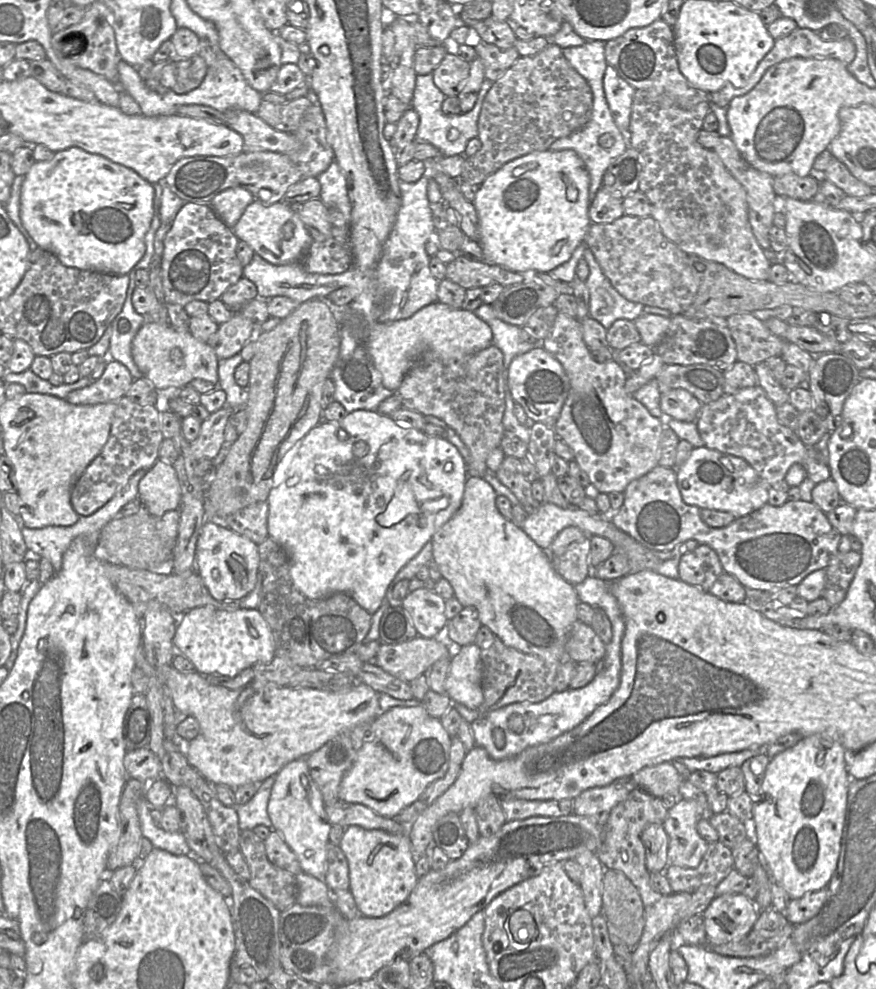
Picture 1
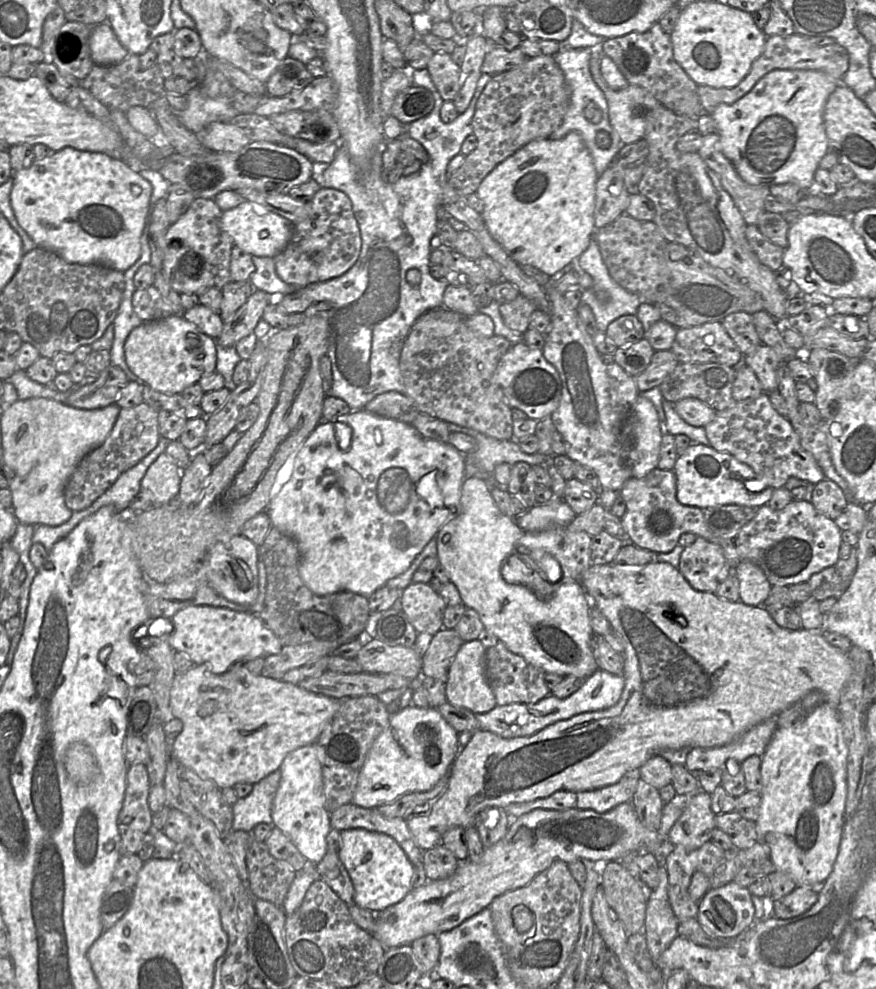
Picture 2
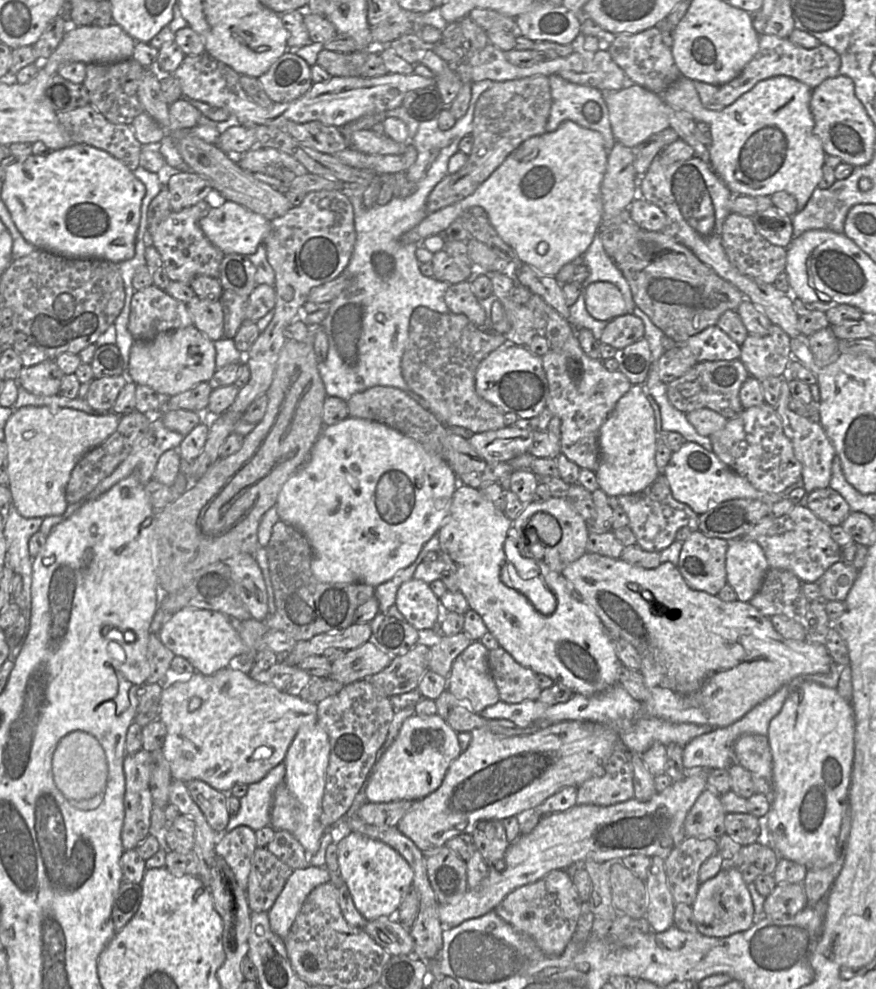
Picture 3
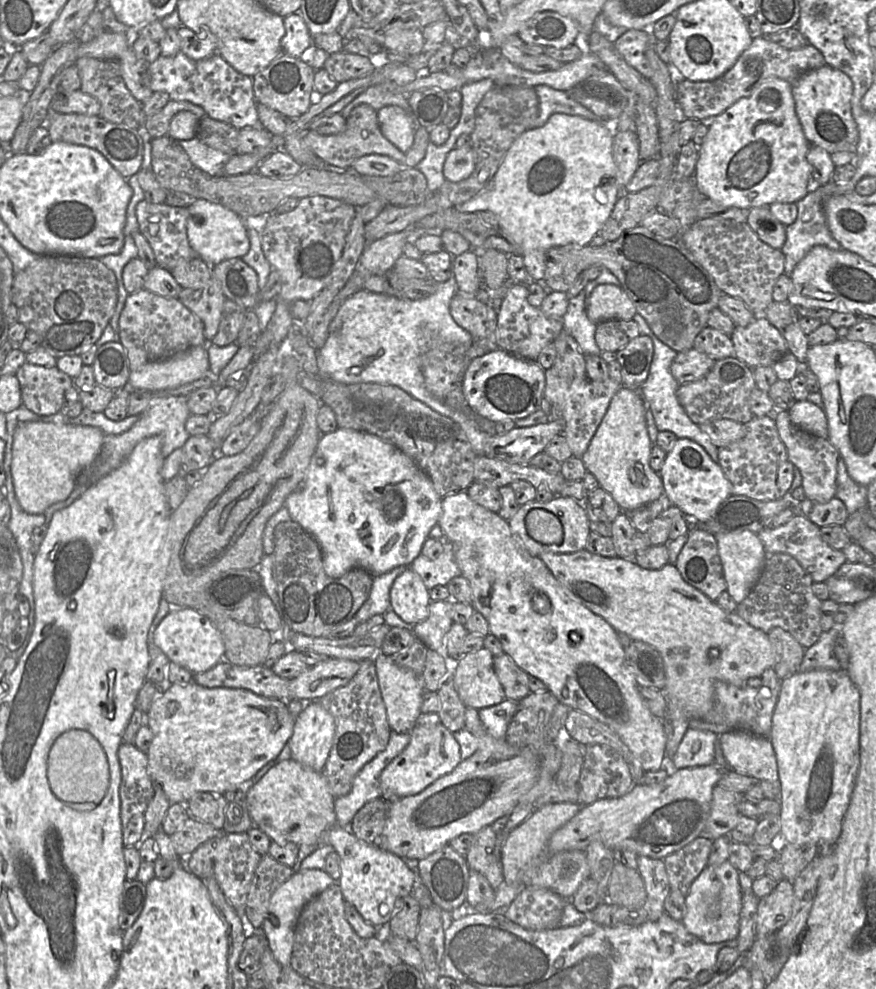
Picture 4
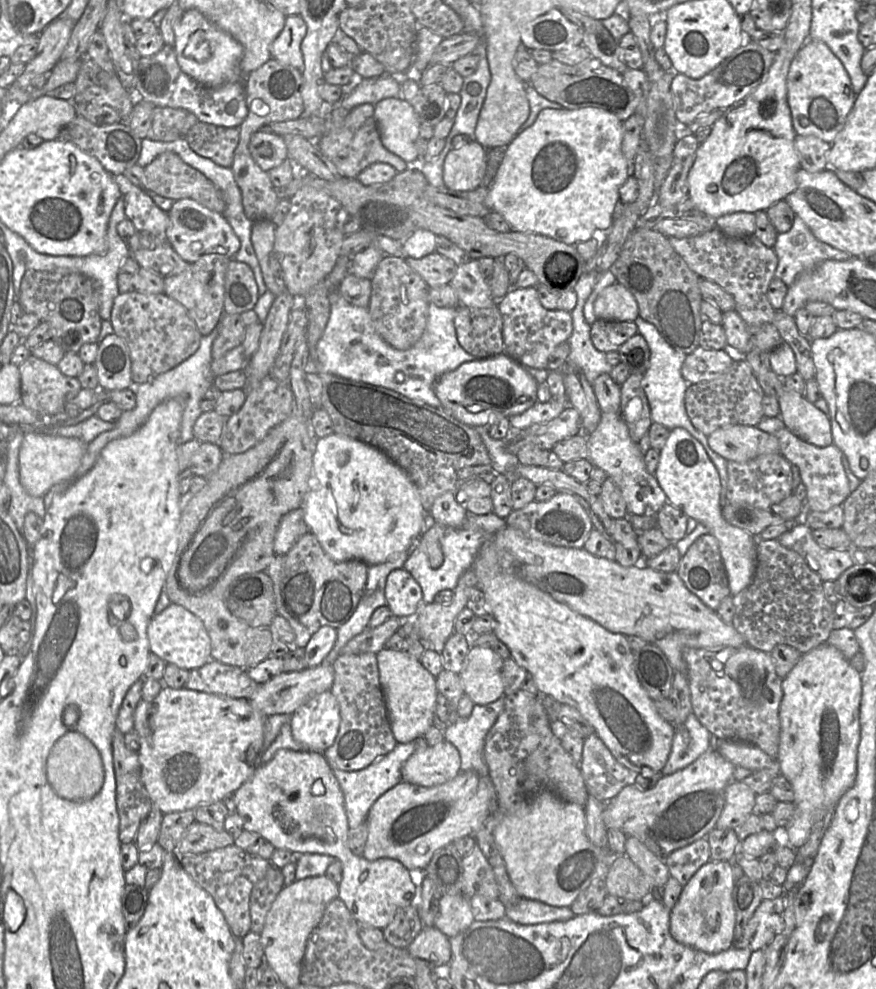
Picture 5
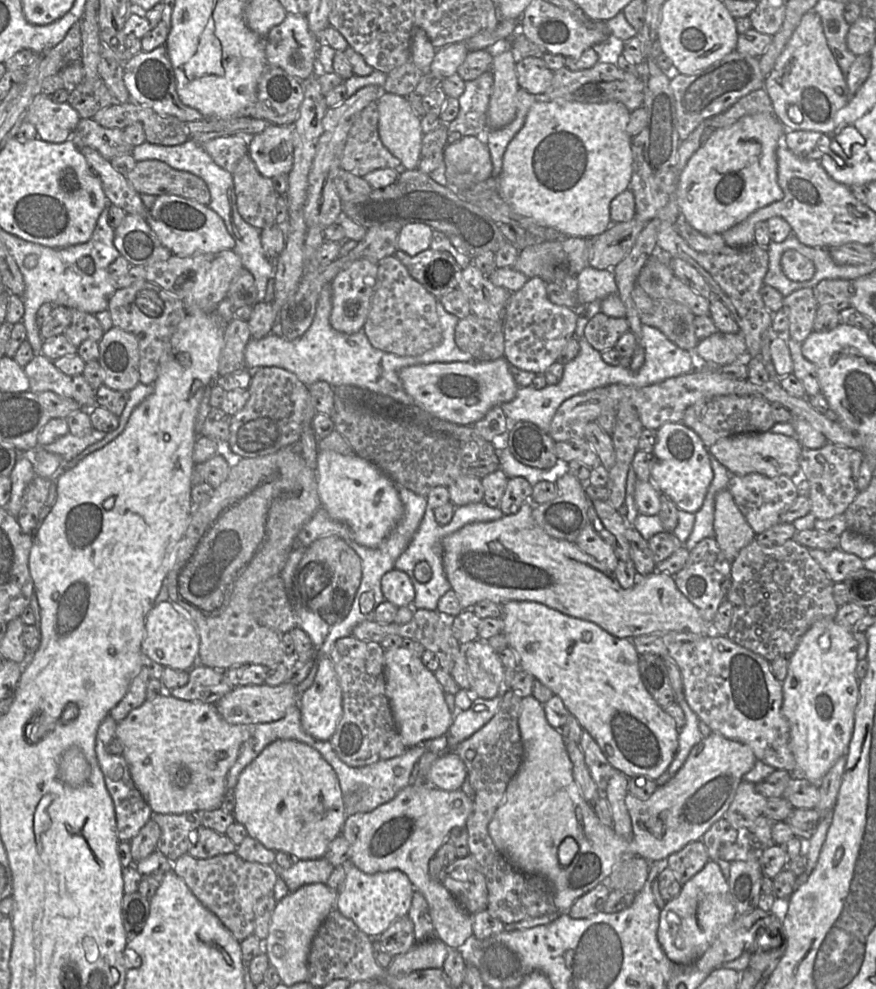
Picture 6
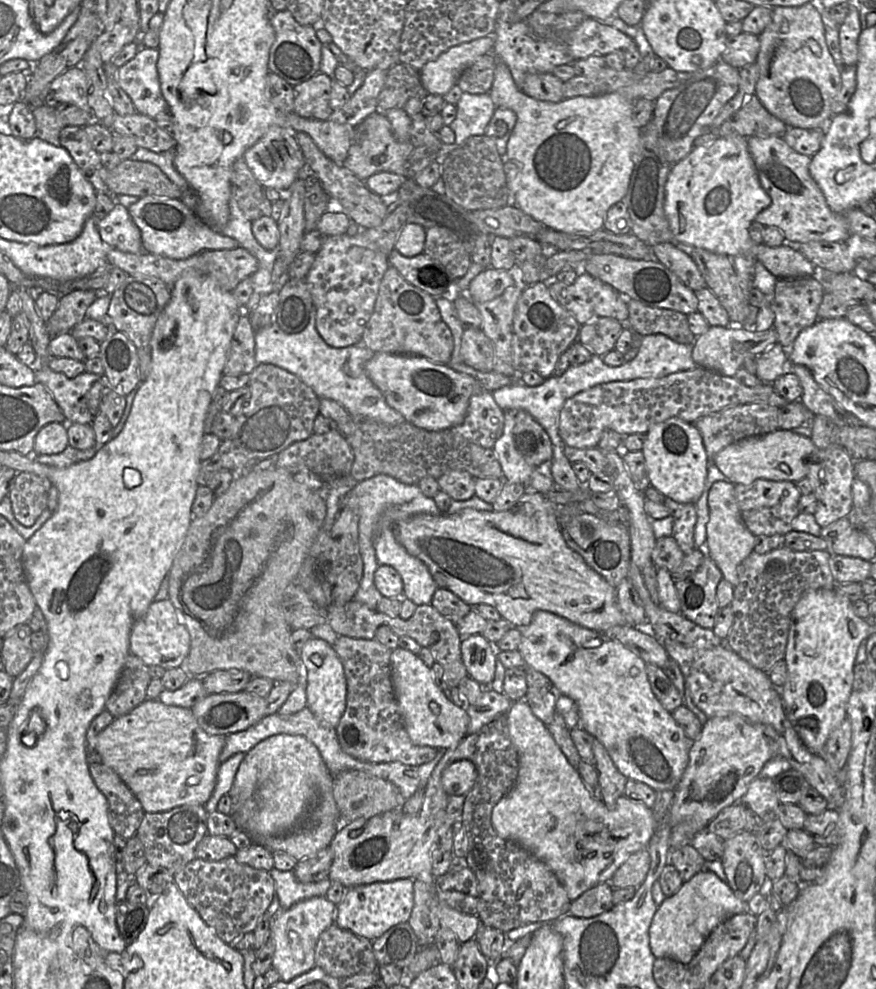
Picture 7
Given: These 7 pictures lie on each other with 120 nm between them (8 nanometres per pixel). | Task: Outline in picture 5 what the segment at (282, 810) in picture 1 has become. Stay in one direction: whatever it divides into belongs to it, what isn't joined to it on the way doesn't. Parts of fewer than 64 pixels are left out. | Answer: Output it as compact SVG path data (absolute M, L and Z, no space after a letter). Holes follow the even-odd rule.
M331 690L315 695L292 714L291 729L294 740L306 750L322 753L334 743L340 727L340 709Z

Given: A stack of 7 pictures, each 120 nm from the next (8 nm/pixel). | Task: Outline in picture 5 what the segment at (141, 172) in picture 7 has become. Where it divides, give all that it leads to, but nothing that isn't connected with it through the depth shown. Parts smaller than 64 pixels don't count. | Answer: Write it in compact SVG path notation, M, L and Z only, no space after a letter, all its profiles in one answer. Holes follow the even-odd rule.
M163 152L149 165L144 167L146 176L146 191L172 200L191 198L203 206L223 213L226 203L219 189L203 173L185 163L174 152Z

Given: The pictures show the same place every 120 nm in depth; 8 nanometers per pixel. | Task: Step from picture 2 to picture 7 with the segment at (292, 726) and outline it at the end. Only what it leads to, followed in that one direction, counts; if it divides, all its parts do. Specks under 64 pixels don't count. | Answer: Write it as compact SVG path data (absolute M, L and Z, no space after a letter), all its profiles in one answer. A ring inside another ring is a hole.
M145 699L129 713L114 718L97 735L96 751L102 763L118 774L147 813L164 812L182 805L204 805L216 784L219 755L224 735L209 735L198 724L190 708L169 706L157 699Z

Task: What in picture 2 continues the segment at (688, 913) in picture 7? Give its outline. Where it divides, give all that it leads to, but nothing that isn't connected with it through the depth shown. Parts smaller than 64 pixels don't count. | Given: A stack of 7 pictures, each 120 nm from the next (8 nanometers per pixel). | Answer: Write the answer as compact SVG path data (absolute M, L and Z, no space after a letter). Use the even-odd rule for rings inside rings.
M734 881L710 888L698 902L696 920L712 936L735 938L756 921L751 894Z

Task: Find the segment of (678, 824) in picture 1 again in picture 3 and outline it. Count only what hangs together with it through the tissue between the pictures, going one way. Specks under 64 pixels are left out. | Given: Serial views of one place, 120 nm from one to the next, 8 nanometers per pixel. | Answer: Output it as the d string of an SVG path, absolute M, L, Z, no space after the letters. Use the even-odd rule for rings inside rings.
M707 787L685 818L686 837L718 840L726 833L726 814L720 801L720 795L712 787Z

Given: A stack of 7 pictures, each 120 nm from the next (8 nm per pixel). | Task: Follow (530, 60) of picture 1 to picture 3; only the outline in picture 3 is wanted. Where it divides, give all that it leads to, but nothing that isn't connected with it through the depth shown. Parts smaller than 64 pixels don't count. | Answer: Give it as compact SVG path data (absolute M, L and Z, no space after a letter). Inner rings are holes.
M535 75L515 80L494 82L478 98L473 118L473 147L465 165L456 173L448 174L429 194L426 202L427 214L451 206L472 195L485 182L504 160L527 139L546 133L552 105L549 76Z

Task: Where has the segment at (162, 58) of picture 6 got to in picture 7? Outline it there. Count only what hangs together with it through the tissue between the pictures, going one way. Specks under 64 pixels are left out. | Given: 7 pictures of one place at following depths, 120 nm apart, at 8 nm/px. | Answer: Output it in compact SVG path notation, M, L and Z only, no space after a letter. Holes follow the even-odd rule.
M140 47L136 55L117 70L118 83L132 100L137 112L155 118L163 111L169 111L168 103L162 95L157 71L158 48Z

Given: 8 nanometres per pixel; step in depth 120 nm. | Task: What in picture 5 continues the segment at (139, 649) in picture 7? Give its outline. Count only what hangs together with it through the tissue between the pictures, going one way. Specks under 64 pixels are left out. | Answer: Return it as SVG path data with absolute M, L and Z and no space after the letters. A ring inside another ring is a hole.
M171 603L153 616L147 627L150 651L164 660L188 671L200 668L211 660L211 641L203 622L181 605Z

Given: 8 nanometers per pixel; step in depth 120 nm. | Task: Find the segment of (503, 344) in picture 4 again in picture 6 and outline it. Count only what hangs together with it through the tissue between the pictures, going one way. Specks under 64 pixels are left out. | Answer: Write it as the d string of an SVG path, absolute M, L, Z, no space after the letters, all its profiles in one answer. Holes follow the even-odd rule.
M538 277L529 279L522 289L511 293L504 313L505 359L520 370L543 375L574 338L578 319L572 309L549 301L546 285Z

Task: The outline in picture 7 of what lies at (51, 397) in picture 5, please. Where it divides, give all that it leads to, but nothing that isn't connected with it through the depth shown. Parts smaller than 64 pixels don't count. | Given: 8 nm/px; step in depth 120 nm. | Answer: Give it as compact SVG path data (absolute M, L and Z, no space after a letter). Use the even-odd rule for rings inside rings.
M49 366L34 371L36 382L44 385L51 393L67 423L92 424L99 413L101 390L107 384L104 375L99 376L85 371L75 378L68 378L63 373L51 370Z

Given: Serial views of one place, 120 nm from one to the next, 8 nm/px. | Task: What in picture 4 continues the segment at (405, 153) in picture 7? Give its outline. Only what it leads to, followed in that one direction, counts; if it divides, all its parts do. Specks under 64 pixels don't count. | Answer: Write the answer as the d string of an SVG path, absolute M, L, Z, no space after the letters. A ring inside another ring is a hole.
M361 104L351 111L346 119L346 127L343 132L326 136L308 130L303 134L303 142L323 164L338 170L351 170L350 168L356 159L371 154L390 157L400 164L403 164L405 160L405 154L384 137L377 111L367 104Z

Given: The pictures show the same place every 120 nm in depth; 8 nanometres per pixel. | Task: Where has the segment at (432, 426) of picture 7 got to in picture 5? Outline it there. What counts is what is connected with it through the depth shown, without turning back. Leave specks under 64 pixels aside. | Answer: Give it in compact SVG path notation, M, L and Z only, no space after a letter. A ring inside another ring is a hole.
M505 352L486 359L475 359L443 374L435 384L442 409L471 426L487 426L491 420L521 414L537 401L538 383Z

